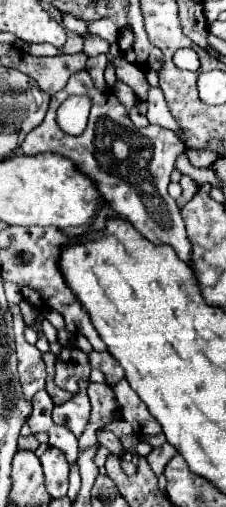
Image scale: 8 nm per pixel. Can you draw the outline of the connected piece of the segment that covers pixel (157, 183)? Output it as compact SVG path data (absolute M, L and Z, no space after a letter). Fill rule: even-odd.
M87 71L73 73L67 85L59 93L51 95L51 105L43 123L27 133L25 141L21 143L21 151L25 155L51 151L67 157L85 177L93 181L95 187L101 189L115 213L127 217L149 241L171 245L179 259L189 263L191 243L185 233L185 223L179 215L175 199L167 193L169 175L175 169L177 157L185 153L185 145L171 129L157 125L137 129L125 115L125 107L119 103L115 93L109 89L99 91ZM71 95L87 95L93 105L87 129L81 135L69 135L57 125L57 109Z

